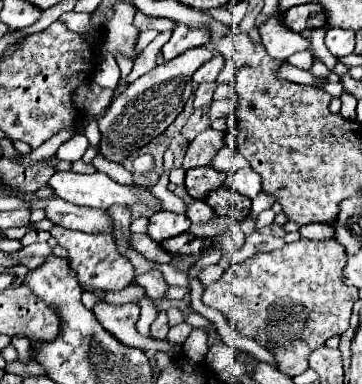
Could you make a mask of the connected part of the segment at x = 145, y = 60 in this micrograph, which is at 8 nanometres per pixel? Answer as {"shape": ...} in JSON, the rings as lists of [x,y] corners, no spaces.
{"shape":[[[160,33],[160,35],[140,53],[140,59],[134,63],[134,69],[132,69],[132,73],[126,77],[126,83],[136,81],[140,75],[148,73],[148,71],[156,65],[156,57],[158,57],[162,45],[164,45],[168,39],[170,39],[170,33]]]}

